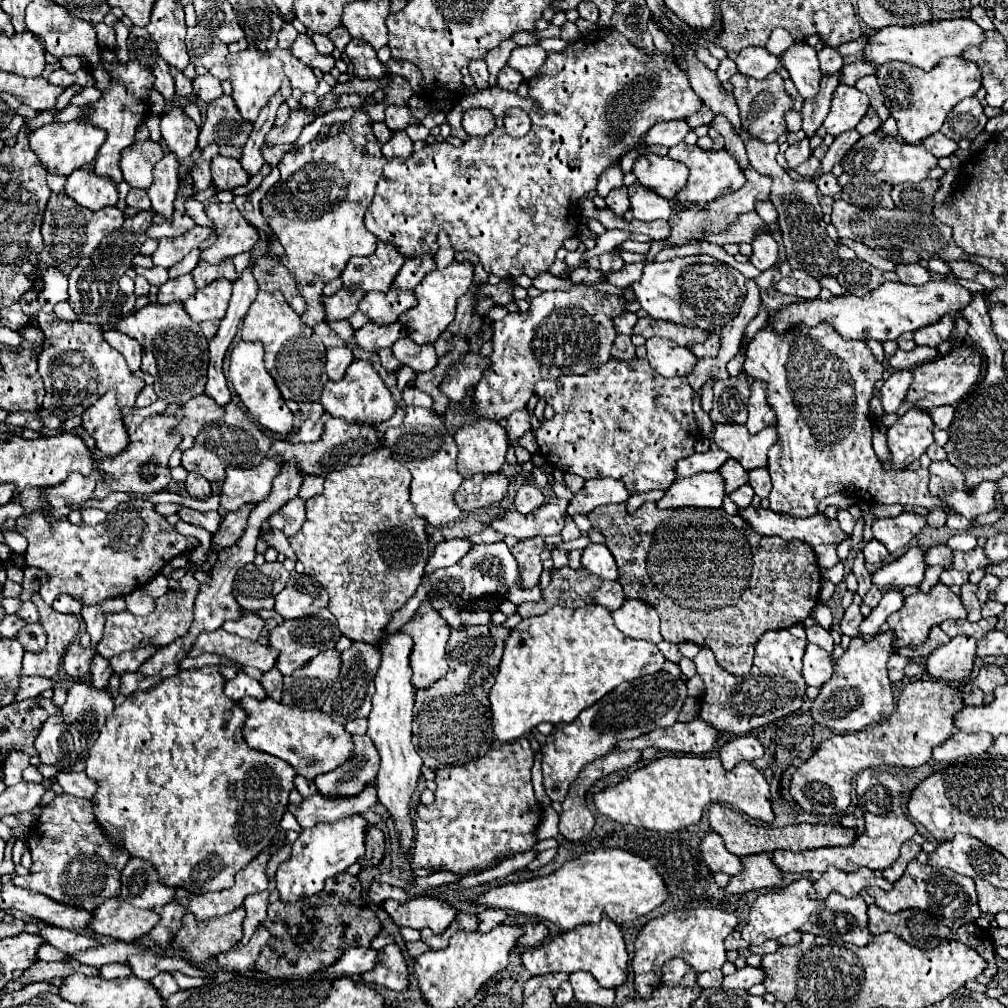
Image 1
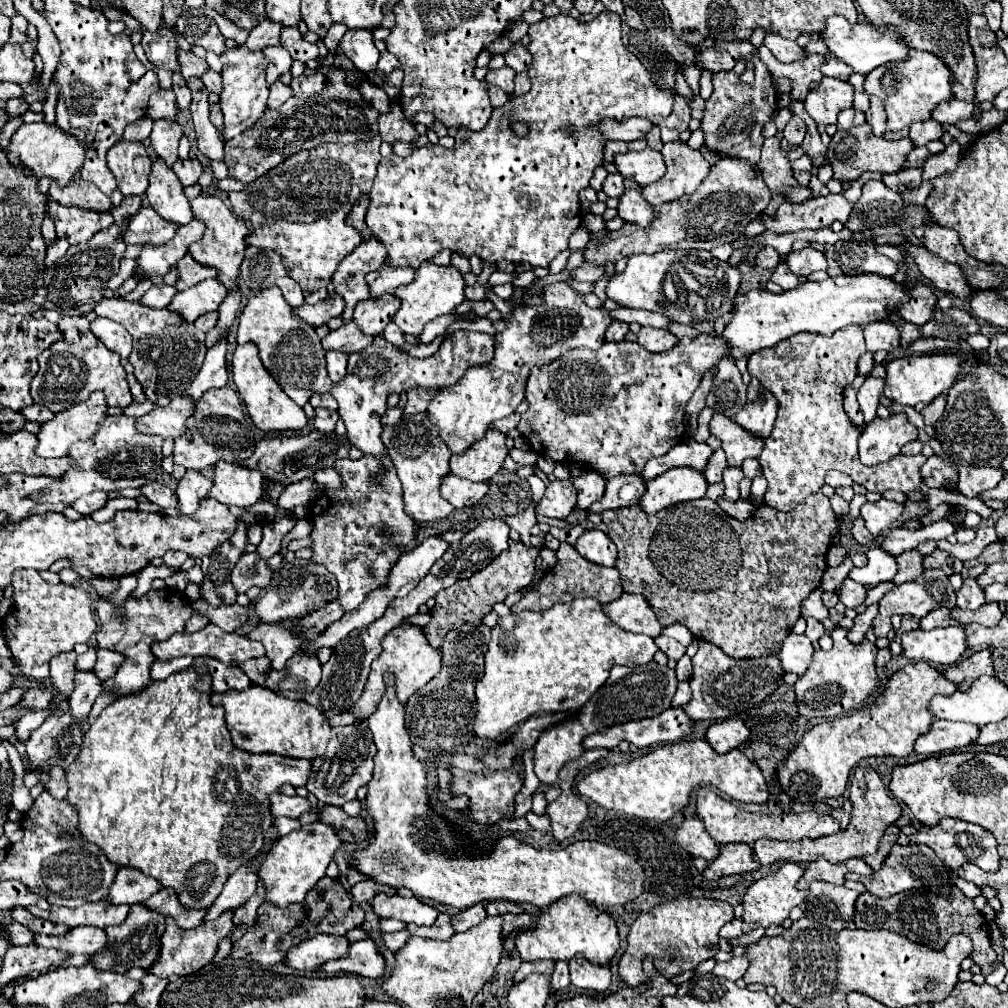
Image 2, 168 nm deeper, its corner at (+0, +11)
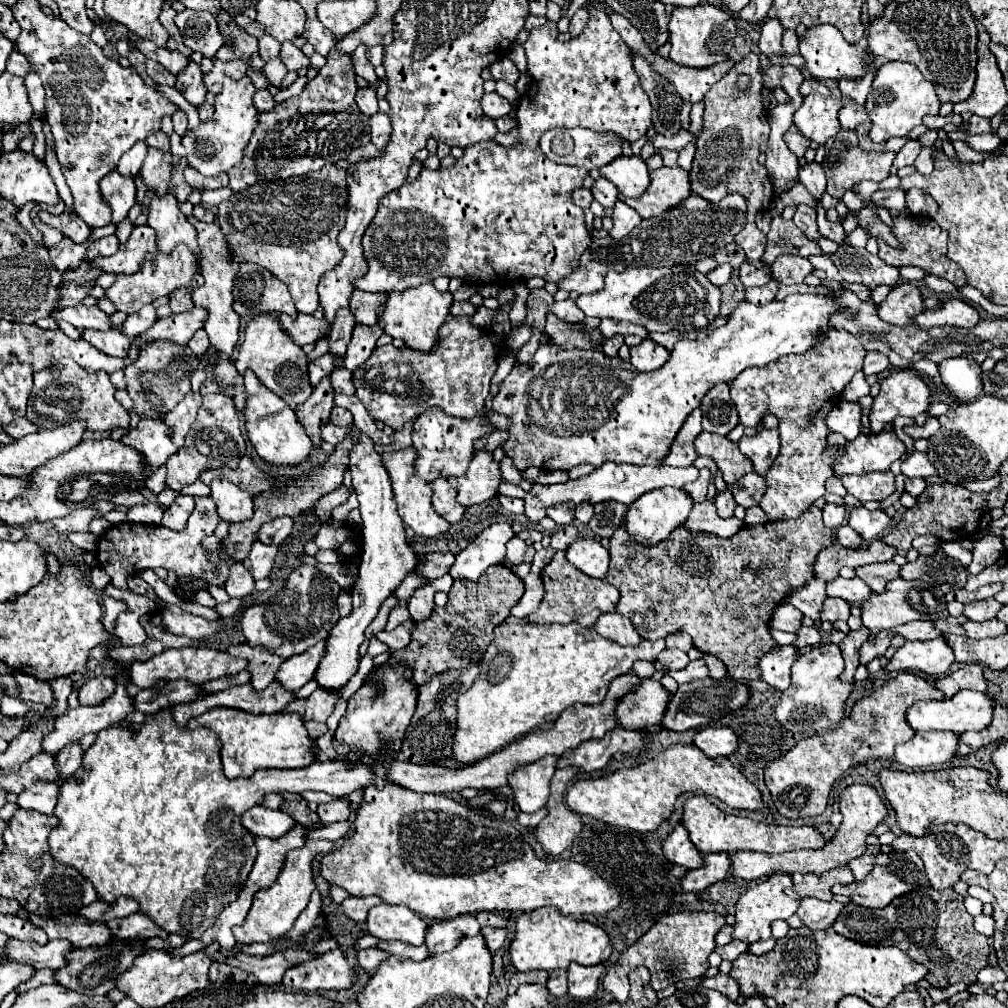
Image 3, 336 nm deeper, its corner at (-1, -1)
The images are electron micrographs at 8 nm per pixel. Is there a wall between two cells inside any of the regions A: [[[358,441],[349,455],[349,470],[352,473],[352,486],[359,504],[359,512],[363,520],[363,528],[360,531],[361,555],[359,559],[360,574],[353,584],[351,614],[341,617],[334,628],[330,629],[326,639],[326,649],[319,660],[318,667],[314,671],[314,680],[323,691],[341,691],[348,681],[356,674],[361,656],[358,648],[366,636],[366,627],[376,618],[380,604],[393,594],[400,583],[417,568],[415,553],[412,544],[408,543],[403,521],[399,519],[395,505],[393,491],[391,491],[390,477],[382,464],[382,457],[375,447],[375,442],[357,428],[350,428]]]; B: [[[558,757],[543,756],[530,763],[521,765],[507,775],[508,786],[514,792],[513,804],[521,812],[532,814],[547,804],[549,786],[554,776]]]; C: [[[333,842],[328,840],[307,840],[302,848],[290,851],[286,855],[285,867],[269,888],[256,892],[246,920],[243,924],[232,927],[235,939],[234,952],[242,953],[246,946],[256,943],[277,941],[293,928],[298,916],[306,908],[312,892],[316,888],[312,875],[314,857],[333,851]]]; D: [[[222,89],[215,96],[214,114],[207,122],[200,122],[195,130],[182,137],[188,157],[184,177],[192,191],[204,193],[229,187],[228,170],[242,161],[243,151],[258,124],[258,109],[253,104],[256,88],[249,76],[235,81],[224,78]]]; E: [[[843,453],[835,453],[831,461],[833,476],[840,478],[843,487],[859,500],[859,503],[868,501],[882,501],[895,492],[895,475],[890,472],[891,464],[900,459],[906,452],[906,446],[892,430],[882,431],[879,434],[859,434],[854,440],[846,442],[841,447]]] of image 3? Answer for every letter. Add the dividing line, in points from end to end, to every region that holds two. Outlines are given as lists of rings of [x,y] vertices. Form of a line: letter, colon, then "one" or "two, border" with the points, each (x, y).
A: one
B: one
C: one
D: two, border (187, 168), (191, 167), (206, 176), (213, 176), (221, 172), (226, 173)
E: two, border (889, 471), (868, 472), (861, 475), (845, 474), (841, 478)

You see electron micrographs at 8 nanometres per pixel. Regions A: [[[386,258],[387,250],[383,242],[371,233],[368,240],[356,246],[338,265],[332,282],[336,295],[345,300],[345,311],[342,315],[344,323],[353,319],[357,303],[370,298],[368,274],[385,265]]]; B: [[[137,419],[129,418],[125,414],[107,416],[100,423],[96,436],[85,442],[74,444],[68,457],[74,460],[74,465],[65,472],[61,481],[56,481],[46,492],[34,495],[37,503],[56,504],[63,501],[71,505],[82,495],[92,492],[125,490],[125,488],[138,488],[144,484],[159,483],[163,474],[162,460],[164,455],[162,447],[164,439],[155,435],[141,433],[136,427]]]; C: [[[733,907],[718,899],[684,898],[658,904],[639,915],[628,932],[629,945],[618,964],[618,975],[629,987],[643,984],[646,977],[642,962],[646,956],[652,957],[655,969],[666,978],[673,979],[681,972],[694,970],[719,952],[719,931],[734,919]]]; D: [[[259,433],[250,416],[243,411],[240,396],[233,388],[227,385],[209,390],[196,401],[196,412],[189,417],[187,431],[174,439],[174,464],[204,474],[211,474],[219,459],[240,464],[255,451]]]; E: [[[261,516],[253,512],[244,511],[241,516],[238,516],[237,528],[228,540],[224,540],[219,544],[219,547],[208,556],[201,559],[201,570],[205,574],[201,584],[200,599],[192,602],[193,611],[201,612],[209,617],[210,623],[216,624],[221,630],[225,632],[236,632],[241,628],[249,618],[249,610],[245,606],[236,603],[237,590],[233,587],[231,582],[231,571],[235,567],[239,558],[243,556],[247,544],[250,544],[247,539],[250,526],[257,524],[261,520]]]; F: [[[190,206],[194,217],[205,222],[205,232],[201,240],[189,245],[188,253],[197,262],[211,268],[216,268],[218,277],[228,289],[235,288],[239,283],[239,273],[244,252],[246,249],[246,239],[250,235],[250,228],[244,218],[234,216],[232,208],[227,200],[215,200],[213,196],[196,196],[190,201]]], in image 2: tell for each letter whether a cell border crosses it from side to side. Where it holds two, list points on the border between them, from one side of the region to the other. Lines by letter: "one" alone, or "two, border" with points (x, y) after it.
A: one
B: one
C: one
D: one
E: two, border (200, 599), (213, 607), (235, 603)
F: one

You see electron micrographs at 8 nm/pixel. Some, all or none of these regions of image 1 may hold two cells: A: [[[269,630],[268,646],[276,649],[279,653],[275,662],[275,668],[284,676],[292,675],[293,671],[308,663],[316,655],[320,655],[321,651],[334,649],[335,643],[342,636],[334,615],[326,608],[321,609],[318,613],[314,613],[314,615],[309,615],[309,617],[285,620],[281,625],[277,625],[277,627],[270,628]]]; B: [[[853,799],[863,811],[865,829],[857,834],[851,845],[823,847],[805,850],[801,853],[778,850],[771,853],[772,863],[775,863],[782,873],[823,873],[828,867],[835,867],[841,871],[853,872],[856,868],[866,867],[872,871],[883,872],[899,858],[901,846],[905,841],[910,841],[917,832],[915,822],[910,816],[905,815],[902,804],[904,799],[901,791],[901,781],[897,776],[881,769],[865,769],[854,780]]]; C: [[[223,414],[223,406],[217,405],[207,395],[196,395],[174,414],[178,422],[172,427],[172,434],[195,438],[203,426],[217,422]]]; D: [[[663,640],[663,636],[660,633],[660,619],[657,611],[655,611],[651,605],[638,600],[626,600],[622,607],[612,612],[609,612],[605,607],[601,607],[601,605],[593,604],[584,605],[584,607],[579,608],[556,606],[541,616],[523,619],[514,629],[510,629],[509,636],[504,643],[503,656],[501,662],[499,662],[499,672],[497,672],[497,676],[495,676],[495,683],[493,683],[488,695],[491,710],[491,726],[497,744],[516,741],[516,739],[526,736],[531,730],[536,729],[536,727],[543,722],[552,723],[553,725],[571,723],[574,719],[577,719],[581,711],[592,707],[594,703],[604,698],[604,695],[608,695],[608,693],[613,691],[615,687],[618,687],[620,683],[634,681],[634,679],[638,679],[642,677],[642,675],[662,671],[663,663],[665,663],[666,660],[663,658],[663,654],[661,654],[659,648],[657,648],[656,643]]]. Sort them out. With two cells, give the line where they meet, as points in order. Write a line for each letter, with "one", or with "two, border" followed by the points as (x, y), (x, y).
A: one
B: one
C: one
D: two, border (611, 612), (612, 621), (624, 634), (655, 644)

